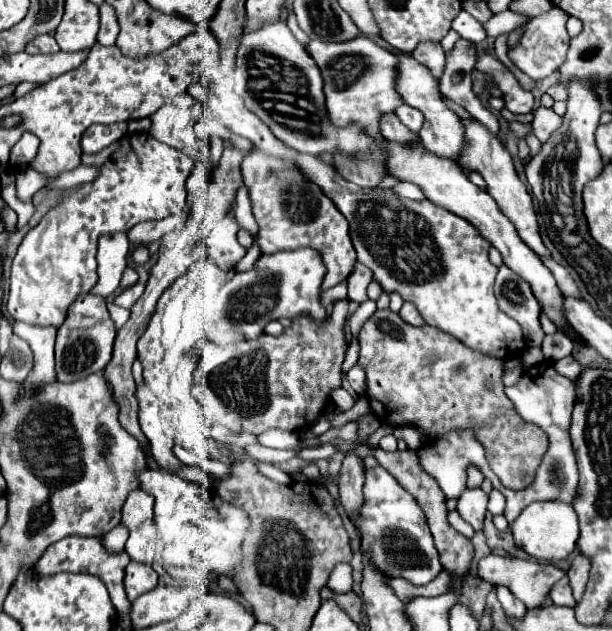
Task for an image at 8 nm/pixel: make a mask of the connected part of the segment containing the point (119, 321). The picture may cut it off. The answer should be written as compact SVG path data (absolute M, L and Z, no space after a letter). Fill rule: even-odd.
M109 303L109 313L111 313L111 319L115 321L117 327L123 327L129 321L129 317L131 317L131 311L129 309L117 307L115 303Z

